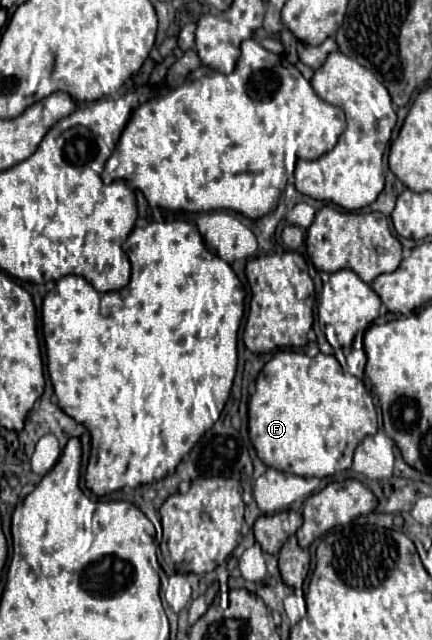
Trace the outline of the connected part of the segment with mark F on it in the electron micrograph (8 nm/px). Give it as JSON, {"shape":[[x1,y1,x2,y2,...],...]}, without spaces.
{"shape":[[279,349,256,378,256,392,250,398,248,406,248,430,256,454,266,466,302,478,324,478,352,466,352,454,356,446,368,434,374,434,378,430,378,422,370,392,358,378,344,372,332,354,320,352,318,356,310,358,301,351]]}

